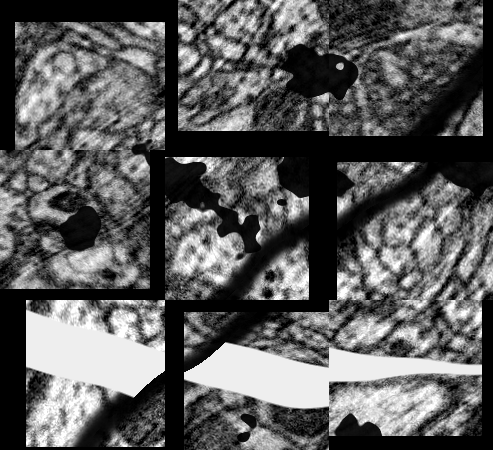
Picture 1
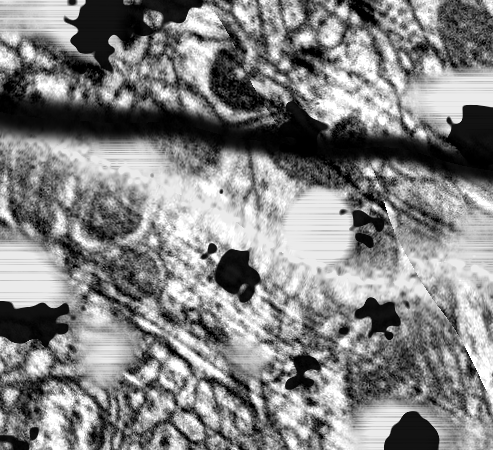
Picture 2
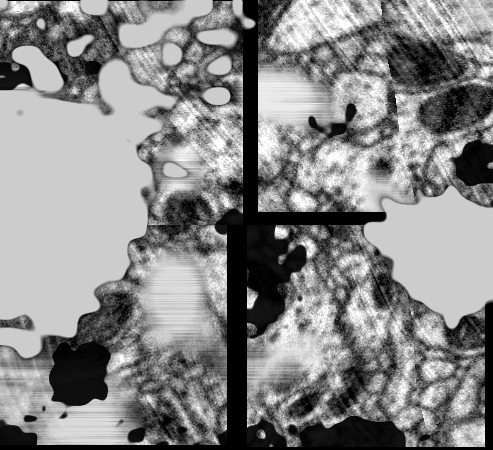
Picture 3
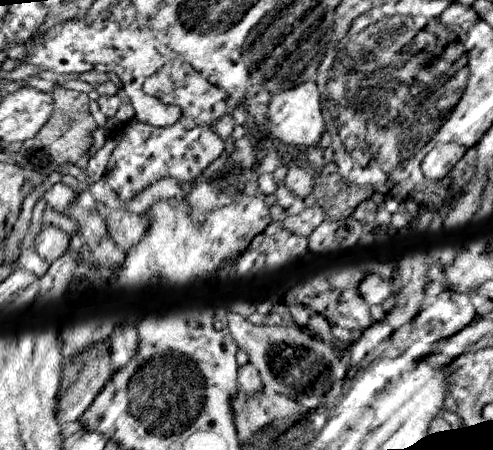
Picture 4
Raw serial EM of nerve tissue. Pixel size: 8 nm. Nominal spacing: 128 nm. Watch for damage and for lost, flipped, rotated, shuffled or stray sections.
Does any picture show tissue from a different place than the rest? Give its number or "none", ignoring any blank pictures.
3

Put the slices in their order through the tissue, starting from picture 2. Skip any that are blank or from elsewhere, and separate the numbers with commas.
2, 4, 1

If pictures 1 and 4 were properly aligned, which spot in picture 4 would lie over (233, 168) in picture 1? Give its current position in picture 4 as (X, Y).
(227, 212)

